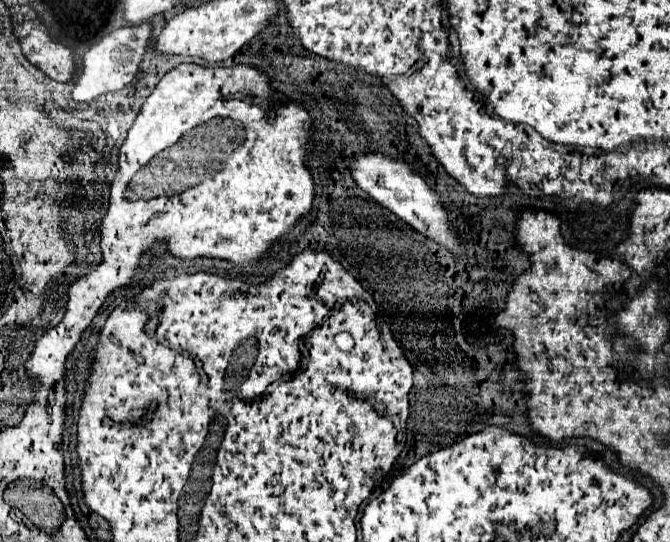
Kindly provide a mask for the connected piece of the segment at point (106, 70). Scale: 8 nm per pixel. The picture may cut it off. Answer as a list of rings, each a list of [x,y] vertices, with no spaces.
[[[141,23],[137,27],[121,27],[121,29],[105,35],[97,45],[93,45],[83,55],[81,71],[75,79],[71,99],[85,103],[85,101],[95,99],[97,95],[103,95],[103,93],[109,93],[109,91],[119,91],[127,83],[131,83],[135,79],[139,63],[141,63],[141,59],[147,51],[149,33],[151,33],[151,27],[147,23]]]

